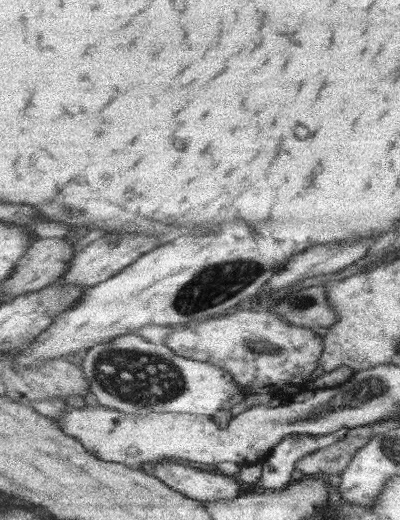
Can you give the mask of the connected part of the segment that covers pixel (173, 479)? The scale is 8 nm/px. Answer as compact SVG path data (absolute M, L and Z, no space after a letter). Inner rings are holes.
M167 460L166 463L156 463L153 474L164 483L170 483L169 486L182 495L201 502L236 499L240 495L236 479L215 470L208 472Z

